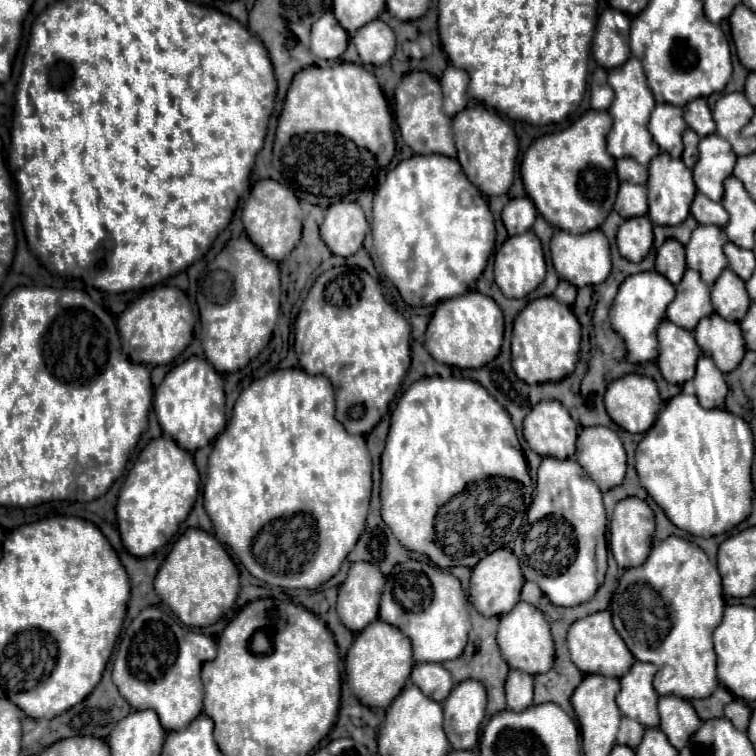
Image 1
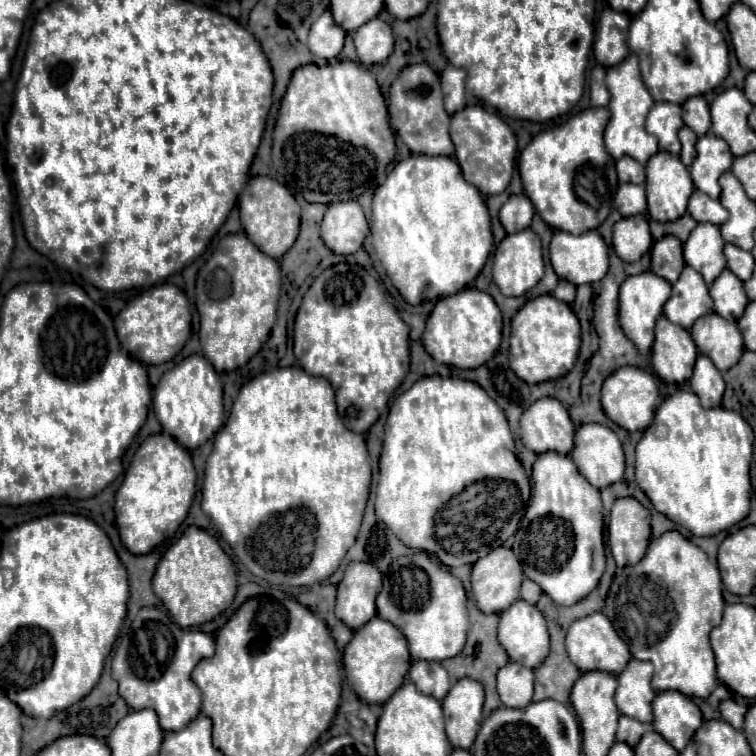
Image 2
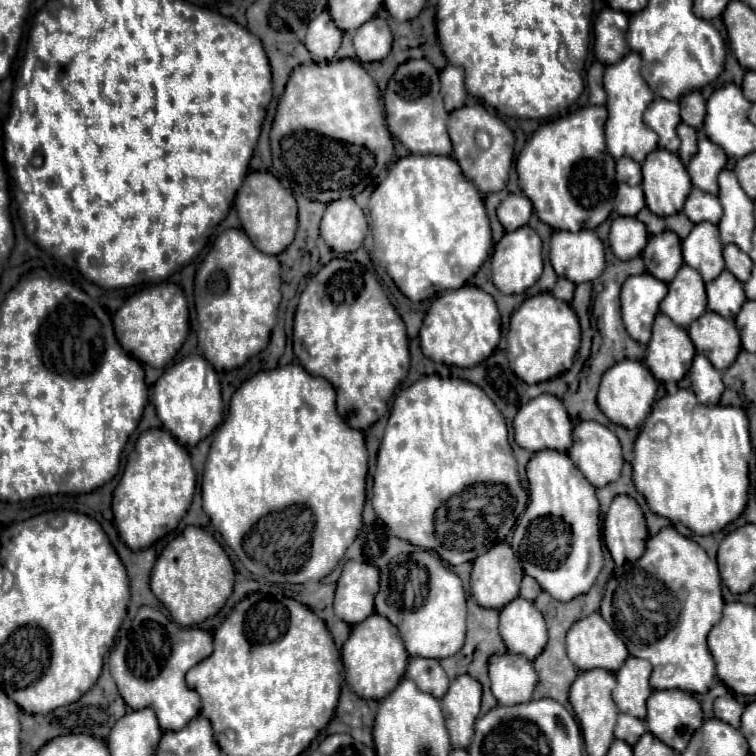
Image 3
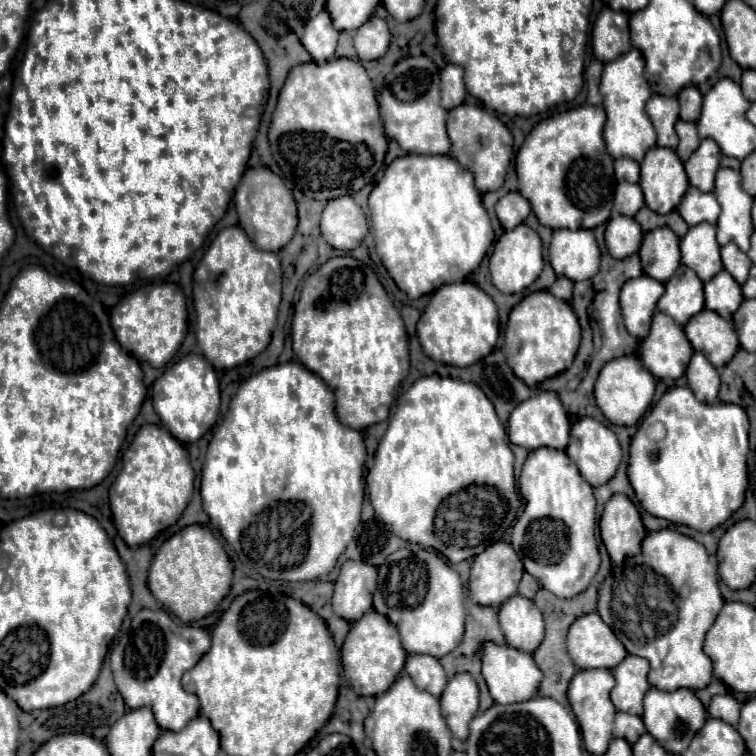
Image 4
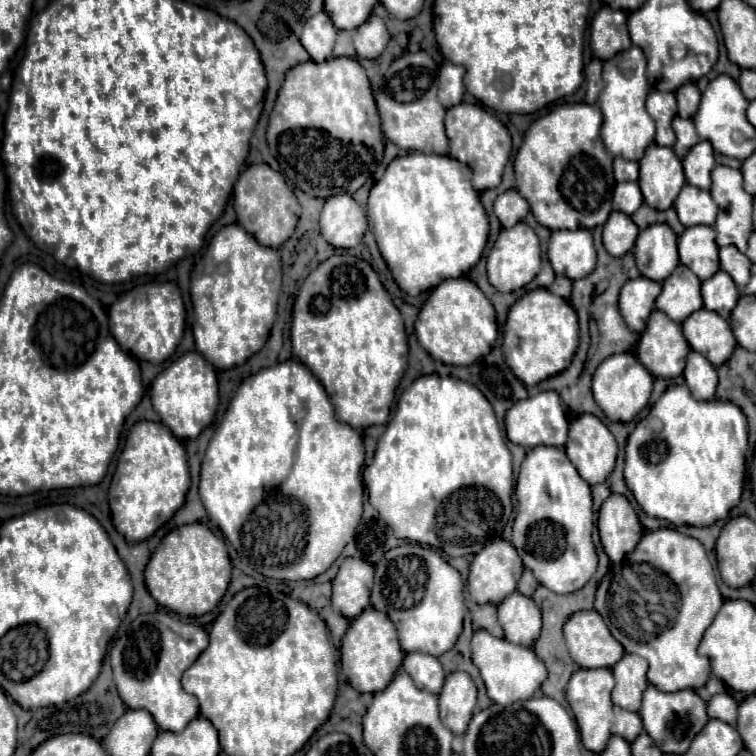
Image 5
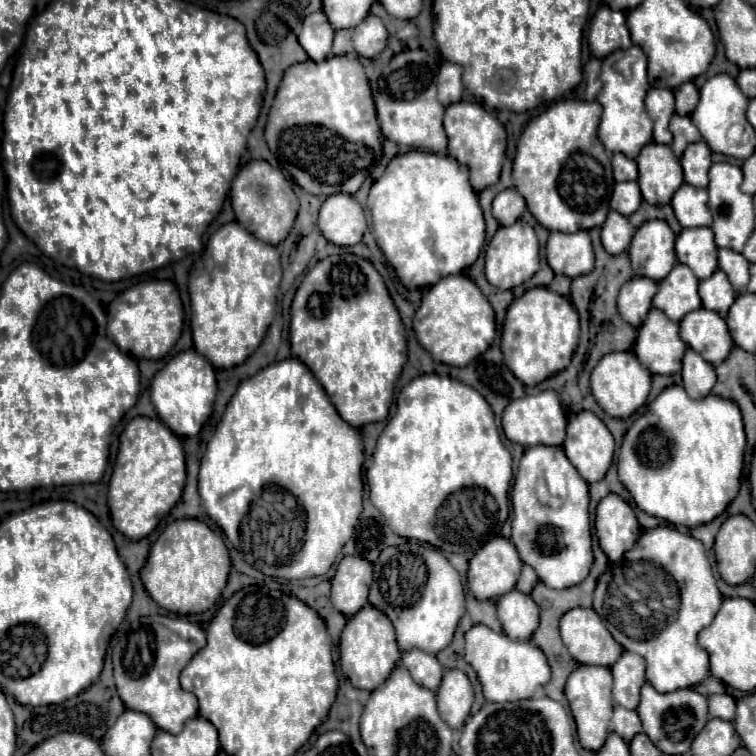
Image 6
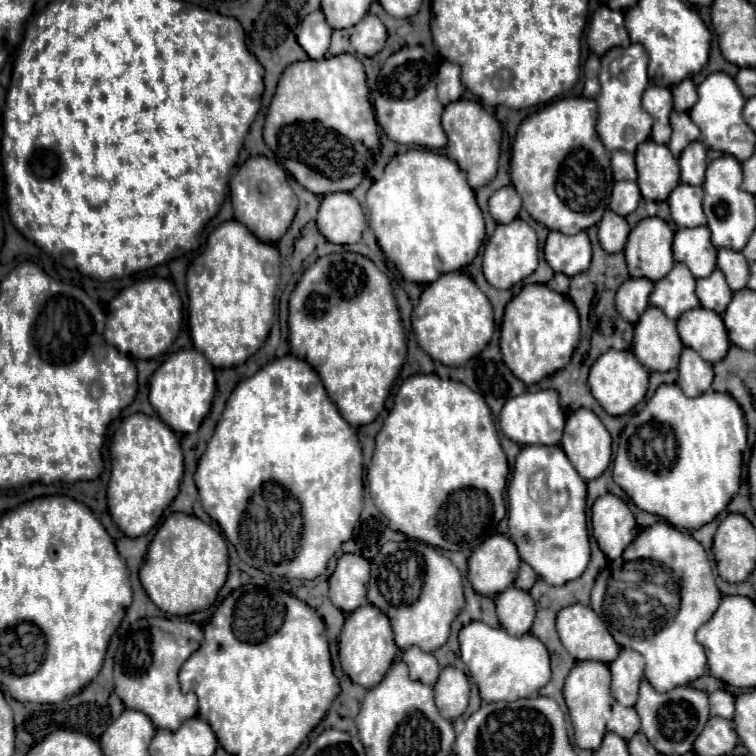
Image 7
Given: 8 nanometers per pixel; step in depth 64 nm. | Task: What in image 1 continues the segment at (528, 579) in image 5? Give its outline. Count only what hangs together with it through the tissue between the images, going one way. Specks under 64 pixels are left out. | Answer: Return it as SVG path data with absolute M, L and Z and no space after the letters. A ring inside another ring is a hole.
M526 582L526 584L524 584L524 588L522 588L522 600L524 600L524 602L528 602L528 604L538 606L540 598L542 598L540 588L538 588L534 582Z

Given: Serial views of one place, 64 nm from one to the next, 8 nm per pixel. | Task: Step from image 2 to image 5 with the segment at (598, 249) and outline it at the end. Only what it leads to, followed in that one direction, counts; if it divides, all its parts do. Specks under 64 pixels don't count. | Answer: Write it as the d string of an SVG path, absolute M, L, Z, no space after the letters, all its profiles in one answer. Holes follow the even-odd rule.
M556 230L548 242L548 258L558 276L586 278L596 268L596 250L590 230Z

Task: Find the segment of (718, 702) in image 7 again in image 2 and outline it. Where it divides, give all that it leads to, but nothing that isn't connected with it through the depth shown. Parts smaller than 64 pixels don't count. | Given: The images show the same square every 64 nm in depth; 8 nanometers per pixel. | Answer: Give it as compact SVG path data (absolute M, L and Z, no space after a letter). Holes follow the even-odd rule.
M724 700L720 704L720 712L722 712L722 720L728 720L728 724L732 724L736 730L742 730L744 726L744 716L748 712L746 706L738 704L736 700Z

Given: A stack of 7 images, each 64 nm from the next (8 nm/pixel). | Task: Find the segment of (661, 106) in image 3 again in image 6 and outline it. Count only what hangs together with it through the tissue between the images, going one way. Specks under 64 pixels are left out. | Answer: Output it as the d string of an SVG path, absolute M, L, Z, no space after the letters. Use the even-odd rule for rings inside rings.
M652 88L646 96L646 110L654 120L654 142L670 144L672 132L668 130L668 122L674 114L674 92L666 88Z

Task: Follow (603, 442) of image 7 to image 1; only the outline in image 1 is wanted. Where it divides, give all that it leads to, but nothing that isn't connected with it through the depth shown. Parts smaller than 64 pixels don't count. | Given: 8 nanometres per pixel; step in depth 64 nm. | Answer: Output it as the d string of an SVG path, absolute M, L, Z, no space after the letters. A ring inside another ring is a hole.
M590 426L580 432L576 460L602 492L620 486L626 476L626 450L622 440L606 426Z

